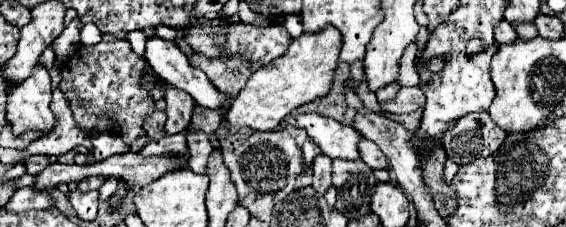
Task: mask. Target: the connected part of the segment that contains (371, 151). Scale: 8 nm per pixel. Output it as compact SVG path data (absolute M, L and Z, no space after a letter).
M361 139L357 143L357 149L361 153L361 159L371 167L371 169L389 169L389 161L385 161L385 155L381 153L381 149L377 149L377 145L369 139Z

